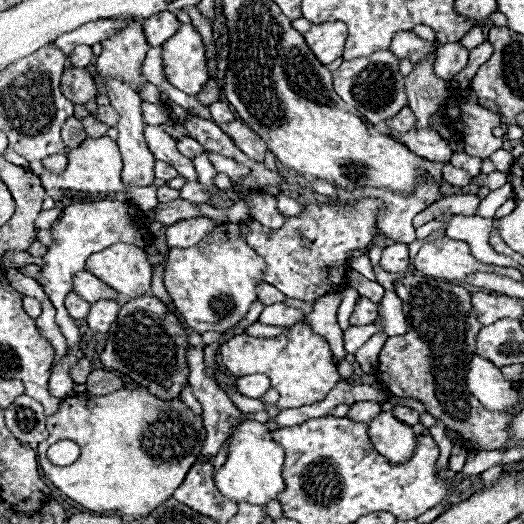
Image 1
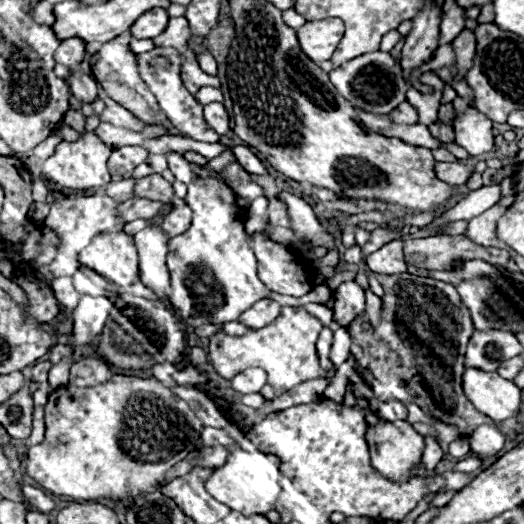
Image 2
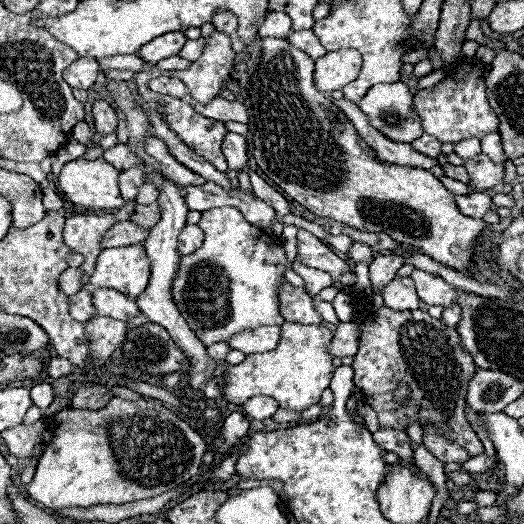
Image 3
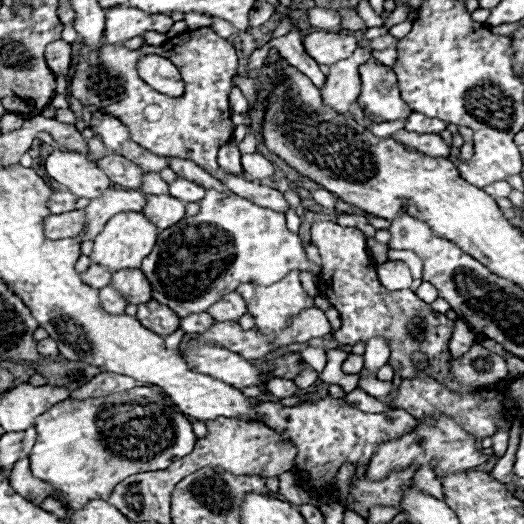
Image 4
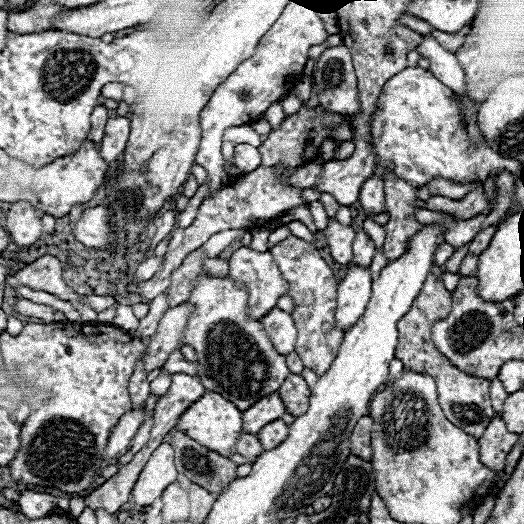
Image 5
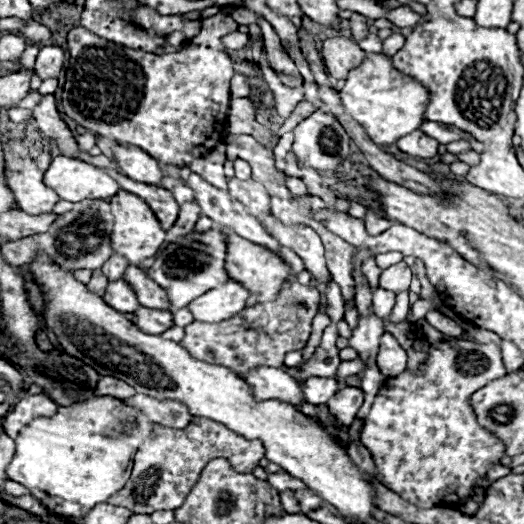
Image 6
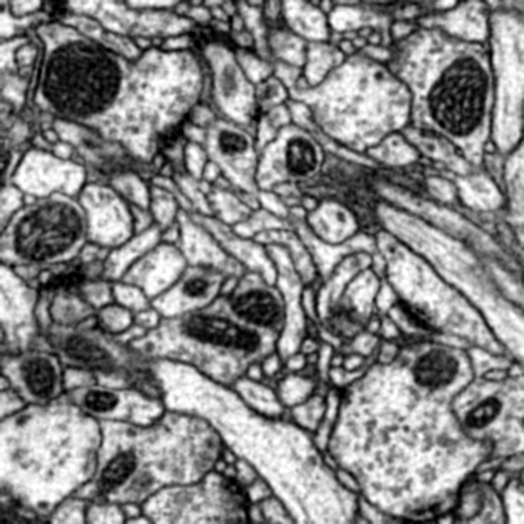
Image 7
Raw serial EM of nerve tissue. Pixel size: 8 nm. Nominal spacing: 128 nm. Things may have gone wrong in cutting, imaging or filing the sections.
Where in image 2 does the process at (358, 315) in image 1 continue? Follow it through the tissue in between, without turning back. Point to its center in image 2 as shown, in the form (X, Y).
(349, 299)

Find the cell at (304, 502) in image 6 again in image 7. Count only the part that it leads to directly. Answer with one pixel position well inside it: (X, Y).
(255, 493)

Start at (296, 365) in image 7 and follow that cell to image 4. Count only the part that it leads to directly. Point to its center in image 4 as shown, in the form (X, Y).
(308, 377)

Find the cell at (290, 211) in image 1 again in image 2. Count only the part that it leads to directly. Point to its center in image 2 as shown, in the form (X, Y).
(305, 224)

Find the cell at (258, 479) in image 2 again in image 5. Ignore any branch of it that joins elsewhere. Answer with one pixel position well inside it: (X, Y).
(515, 257)

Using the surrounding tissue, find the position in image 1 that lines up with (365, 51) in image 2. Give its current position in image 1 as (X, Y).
(372, 54)

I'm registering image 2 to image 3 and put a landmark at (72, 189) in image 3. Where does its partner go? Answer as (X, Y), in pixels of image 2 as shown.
(59, 171)

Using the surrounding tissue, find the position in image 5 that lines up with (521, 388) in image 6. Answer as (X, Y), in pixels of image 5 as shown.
(357, 30)

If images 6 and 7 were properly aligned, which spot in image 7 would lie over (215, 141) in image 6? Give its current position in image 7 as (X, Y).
(187, 139)

